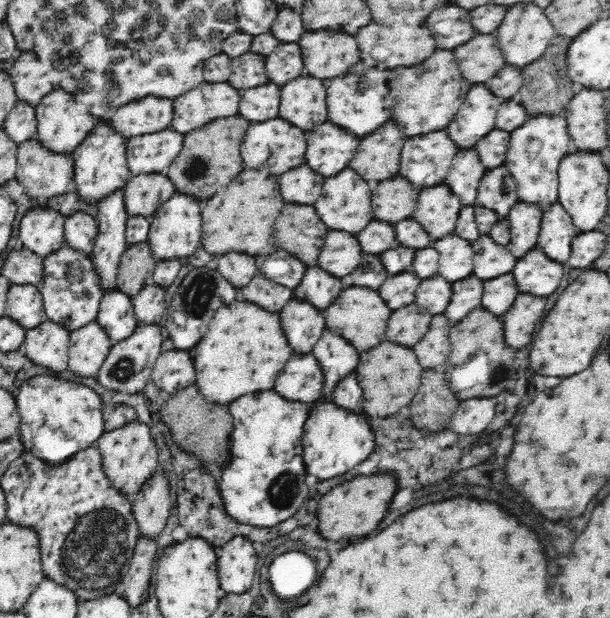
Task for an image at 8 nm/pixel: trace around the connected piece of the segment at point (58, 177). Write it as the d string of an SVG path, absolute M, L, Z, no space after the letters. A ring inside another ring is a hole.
M34 138L18 145L16 180L36 204L62 196L72 179L69 155L54 154Z

